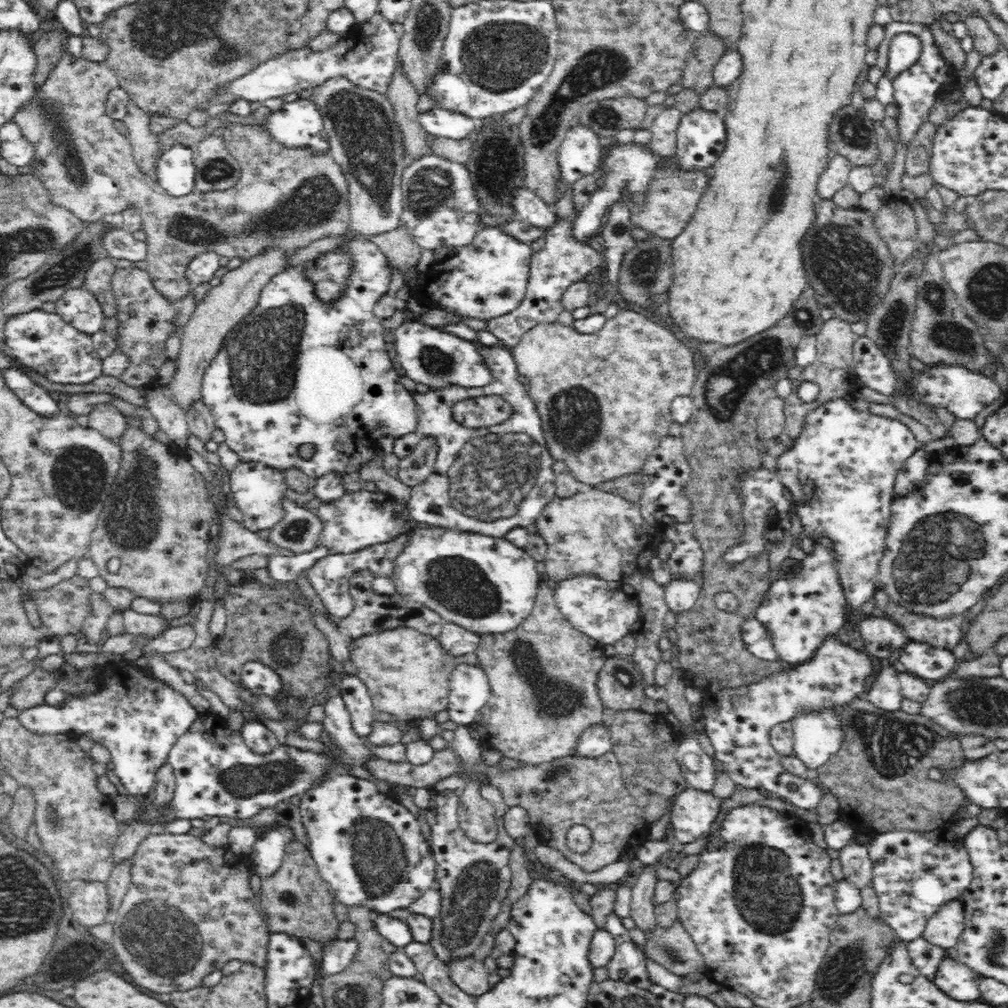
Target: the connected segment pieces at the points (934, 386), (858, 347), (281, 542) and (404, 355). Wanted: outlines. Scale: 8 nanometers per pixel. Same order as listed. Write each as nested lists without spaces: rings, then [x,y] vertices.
[[[936,366],[936,368],[928,368],[924,374],[916,374],[917,392],[923,394],[924,399],[928,399],[934,406],[942,406],[946,408],[958,419],[976,418],[980,412],[984,412],[986,408],[994,406],[1002,396],[1002,388],[996,384],[993,379],[986,375],[970,372],[961,366]]]
[[[866,334],[854,340],[853,359],[855,376],[862,385],[887,396],[894,392],[896,383],[891,379],[890,363]]]
[[[285,496],[277,502],[277,508],[281,510],[279,519],[263,533],[267,541],[295,553],[310,552],[316,547],[315,540],[323,527],[320,519]]]
[[[416,320],[400,325],[394,332],[396,358],[403,372],[417,384],[428,386],[430,391],[444,391],[451,387],[464,389],[485,388],[496,381],[494,371],[488,367],[482,351],[476,343],[470,342],[452,331],[444,331]]]

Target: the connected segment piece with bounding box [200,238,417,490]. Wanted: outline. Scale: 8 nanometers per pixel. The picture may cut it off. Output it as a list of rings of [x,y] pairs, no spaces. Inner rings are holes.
[[[353,238],[350,242],[340,246],[340,248],[351,250],[355,254],[356,259],[354,278],[352,278],[352,284],[350,284],[348,292],[344,294],[344,298],[338,304],[334,304],[334,306],[326,306],[318,302],[318,299],[314,296],[311,284],[301,275],[302,267],[290,268],[290,270],[274,276],[272,282],[266,284],[265,290],[262,291],[258,306],[232,328],[226,335],[222,348],[210,361],[203,376],[200,401],[207,408],[211,418],[215,420],[215,426],[224,431],[227,445],[238,454],[240,460],[244,462],[258,461],[282,471],[285,468],[296,465],[302,468],[302,471],[306,472],[312,480],[330,471],[340,471],[340,473],[344,473],[346,490],[348,490],[360,488],[364,484],[364,481],[357,478],[356,469],[362,461],[371,457],[374,450],[378,448],[377,440],[382,436],[399,437],[403,434],[414,432],[417,414],[414,395],[402,386],[400,374],[394,371],[394,366],[388,357],[387,343],[384,340],[382,331],[382,320],[376,318],[376,315],[373,313],[374,306],[390,292],[392,279],[390,268],[386,265],[386,258],[370,241],[360,241]]]

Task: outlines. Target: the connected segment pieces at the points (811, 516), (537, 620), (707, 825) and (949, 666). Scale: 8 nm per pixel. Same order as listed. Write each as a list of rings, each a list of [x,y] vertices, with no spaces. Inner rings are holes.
[[[843,397],[832,398],[812,410],[804,420],[802,436],[794,440],[794,445],[788,452],[777,458],[778,478],[792,492],[805,533],[814,538],[824,531],[826,535],[836,539],[836,549],[840,553],[840,581],[852,608],[860,608],[871,598],[875,598],[880,590],[879,563],[884,558],[888,543],[895,476],[898,470],[902,470],[904,462],[920,449],[921,444],[906,423],[884,416],[872,416],[869,411],[854,410]]]
[[[550,579],[542,580],[542,584],[540,584],[536,597],[538,599],[537,606],[535,606],[534,612],[527,620],[524,620],[519,626],[516,626],[516,628],[508,632],[481,634],[479,648],[475,651],[481,662],[483,662],[483,669],[487,674],[490,688],[492,689],[492,696],[490,696],[490,700],[486,702],[485,707],[482,708],[480,718],[478,718],[475,726],[480,730],[482,735],[482,745],[500,749],[503,756],[522,760],[525,764],[539,763],[552,760],[554,757],[576,753],[576,748],[578,748],[578,742],[581,740],[581,735],[587,728],[594,724],[603,723],[602,711],[604,706],[597,693],[597,686],[595,685],[597,675],[602,666],[604,666],[606,660],[603,646],[599,642],[592,641],[592,639],[586,637],[586,635],[582,635],[570,627],[570,624],[564,619],[564,616],[559,612],[559,609],[554,602],[553,584],[554,582]]]
[[[692,788],[675,795],[668,813],[673,824],[677,842],[690,844],[696,838],[710,832],[714,822],[720,818],[722,799],[713,792]]]
[[[914,640],[908,642],[897,657],[911,675],[922,680],[944,680],[950,672],[955,671],[958,664],[951,650]]]

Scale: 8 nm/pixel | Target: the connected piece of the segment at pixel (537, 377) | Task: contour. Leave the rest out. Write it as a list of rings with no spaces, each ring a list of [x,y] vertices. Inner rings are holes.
[[[625,308],[608,320],[604,328],[590,334],[578,331],[574,324],[568,326],[568,324],[561,324],[557,321],[540,321],[522,335],[520,344],[511,349],[514,353],[514,359],[518,363],[518,368],[533,382],[532,396],[538,401],[538,411],[540,411],[542,417],[546,444],[550,445],[550,454],[552,454],[554,460],[564,461],[580,482],[590,486],[598,486],[602,482],[614,480],[623,474],[642,470],[643,464],[648,462],[654,450],[660,448],[662,440],[670,435],[670,426],[674,423],[671,418],[671,402],[678,397],[691,397],[693,389],[697,386],[698,366],[696,366],[694,352],[678,336],[674,336],[668,328],[656,324],[654,318],[650,319],[648,316]]]

